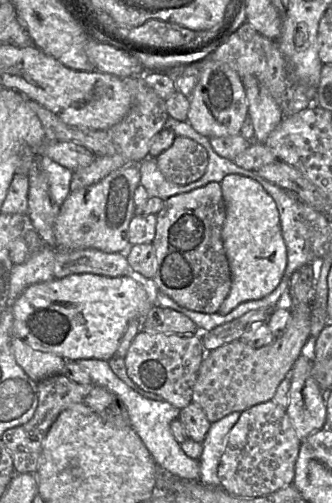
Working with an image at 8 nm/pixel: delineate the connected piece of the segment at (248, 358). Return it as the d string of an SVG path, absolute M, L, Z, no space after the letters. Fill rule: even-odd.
M299 303L292 307L286 330L268 345L253 348L237 339L205 353L193 387L192 402L203 409L211 423L233 412L243 412L272 400L278 385L290 374L309 339L311 309L311 303Z

